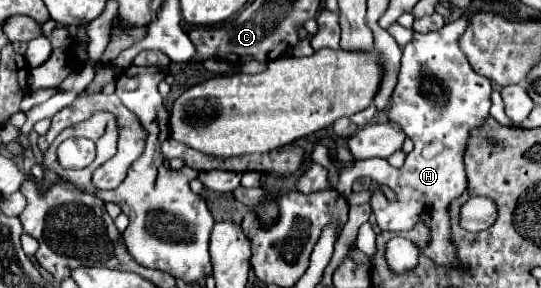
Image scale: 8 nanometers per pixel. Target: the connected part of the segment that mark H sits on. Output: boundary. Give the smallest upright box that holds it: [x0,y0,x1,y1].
[335,17,491,271]

